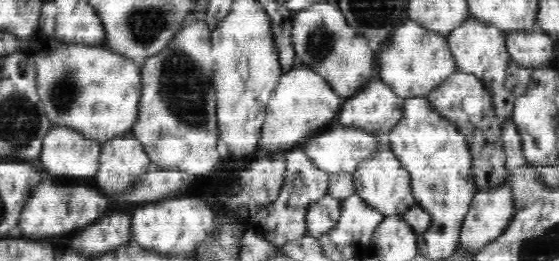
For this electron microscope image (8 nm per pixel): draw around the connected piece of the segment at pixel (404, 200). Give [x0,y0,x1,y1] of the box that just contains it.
[354,134,416,215]

